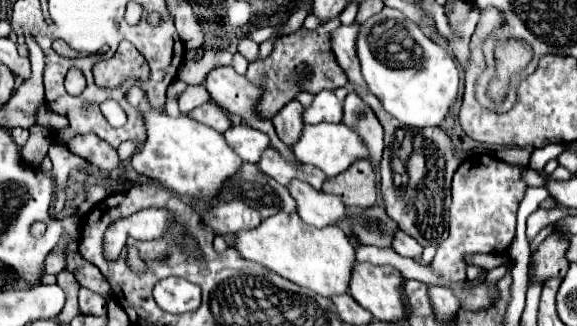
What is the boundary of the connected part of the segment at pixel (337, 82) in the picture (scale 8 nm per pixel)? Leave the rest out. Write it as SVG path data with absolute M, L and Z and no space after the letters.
M331 18L329 22L321 24L317 30L299 28L293 34L277 38L273 42L273 52L269 54L269 58L249 64L249 70L245 76L263 88L263 98L257 104L259 116L273 118L275 112L279 112L283 108L283 104L287 104L287 100L291 100L301 90L305 90L309 94L317 94L321 90L337 90L347 84L347 76L337 66L337 62L331 54L331 48L329 48L329 38L327 38L339 24L341 24L339 18Z

